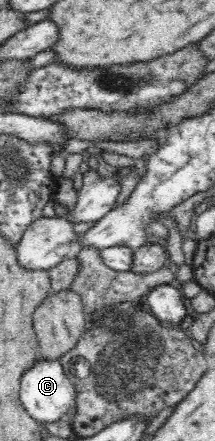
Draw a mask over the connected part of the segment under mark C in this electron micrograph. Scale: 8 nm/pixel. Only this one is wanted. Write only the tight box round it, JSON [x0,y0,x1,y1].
[19,359,77,424]

